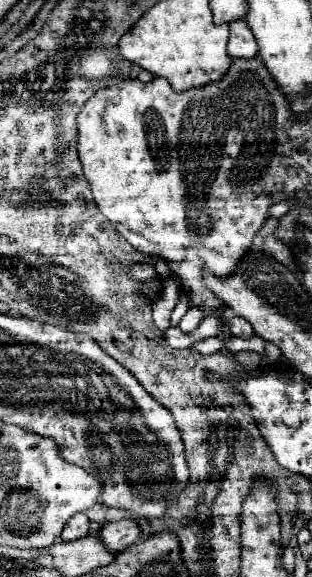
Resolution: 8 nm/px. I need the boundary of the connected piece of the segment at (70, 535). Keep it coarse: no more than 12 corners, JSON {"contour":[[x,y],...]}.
{"contour":[[75,514],[65,524],[61,538],[79,540],[89,534],[89,518]]}

